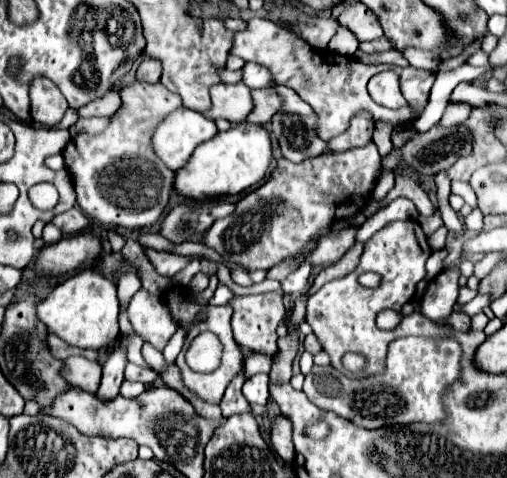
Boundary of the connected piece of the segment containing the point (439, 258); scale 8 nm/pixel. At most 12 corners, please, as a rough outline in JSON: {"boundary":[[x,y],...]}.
{"boundary":[[446,249],[432,253],[426,261],[426,277],[430,281],[444,269]]}

